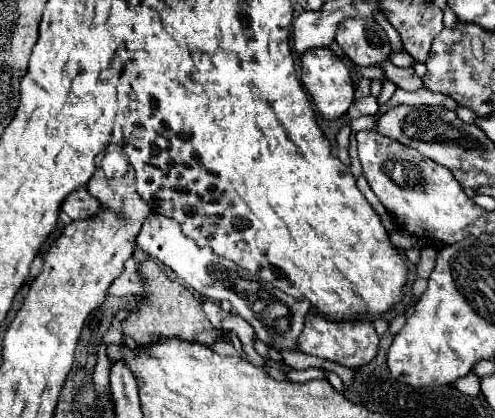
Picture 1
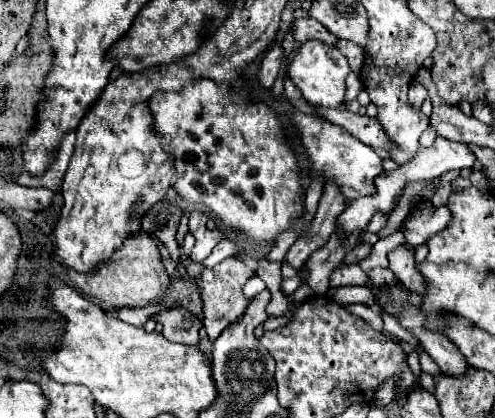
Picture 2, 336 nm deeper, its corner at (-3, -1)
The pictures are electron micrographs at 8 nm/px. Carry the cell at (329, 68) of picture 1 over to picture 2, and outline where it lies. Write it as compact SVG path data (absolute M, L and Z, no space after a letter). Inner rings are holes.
M308 40L298 46L296 56L292 58L288 66L288 78L294 82L294 86L302 92L302 96L314 104L314 106L326 106L326 108L338 108L344 102L344 92L346 92L346 76L350 72L346 56L336 48L328 46L324 42Z

